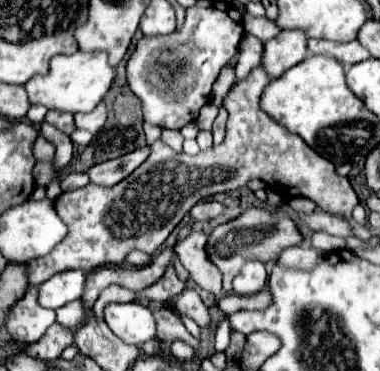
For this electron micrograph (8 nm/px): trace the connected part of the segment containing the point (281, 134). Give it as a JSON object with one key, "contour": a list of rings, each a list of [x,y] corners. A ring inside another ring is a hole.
{"contour":[[[257,67],[245,81],[233,85],[223,101],[229,119],[227,137],[221,145],[213,145],[191,157],[155,141],[147,161],[115,187],[87,183],[81,189],[61,193],[55,199],[55,211],[69,229],[67,239],[51,255],[27,263],[29,283],[41,285],[49,277],[69,269],[93,271],[103,265],[123,265],[127,253],[133,249],[155,253],[197,201],[245,187],[255,177],[265,181],[281,197],[311,197],[323,211],[349,219],[353,207],[359,203],[349,179],[339,177],[331,161],[317,155],[299,135],[289,133],[259,109],[259,95],[269,81],[269,75]]]}

